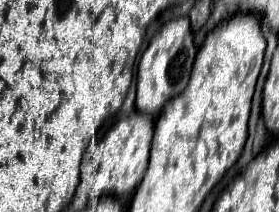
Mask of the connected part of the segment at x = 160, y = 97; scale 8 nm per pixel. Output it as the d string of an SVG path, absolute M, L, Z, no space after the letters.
M177 17L163 25L161 31L157 31L149 41L137 67L137 111L157 117L161 113L161 107L187 87L195 53L197 47L195 43L191 45L191 27L187 17Z

